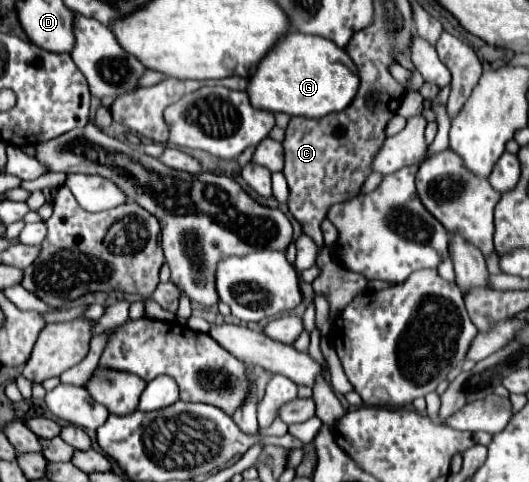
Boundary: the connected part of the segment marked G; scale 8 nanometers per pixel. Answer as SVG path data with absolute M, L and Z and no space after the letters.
M299 31L283 37L279 45L275 45L275 51L271 51L267 59L263 57L263 63L259 63L257 73L249 79L247 87L253 107L311 119L321 119L333 111L347 109L357 91L359 69L355 69L347 51L325 37Z

